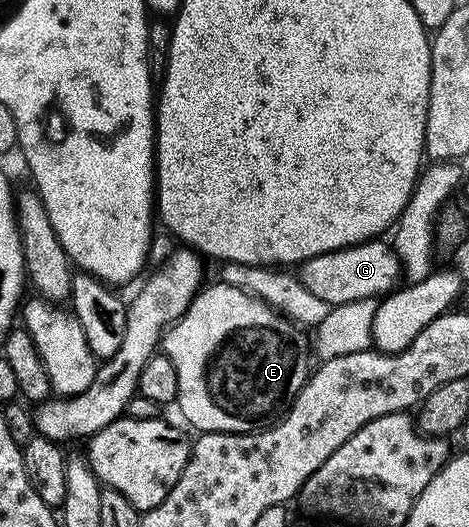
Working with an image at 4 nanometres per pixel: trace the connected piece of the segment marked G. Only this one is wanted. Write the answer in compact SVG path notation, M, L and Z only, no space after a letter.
M384 240L360 242L356 246L338 248L322 256L299 263L299 280L310 292L331 307L350 304L367 298L379 299L397 289L402 267L391 245Z

